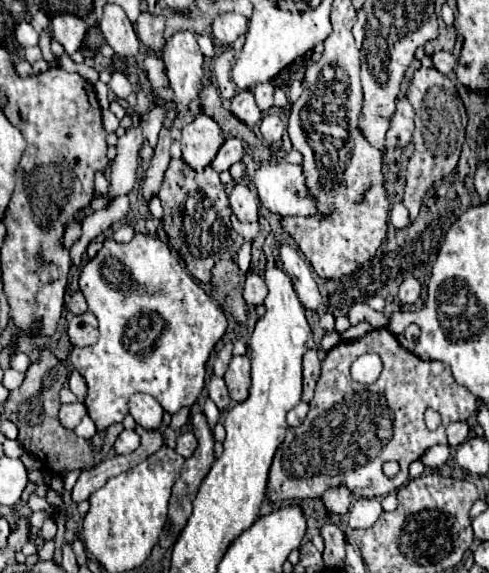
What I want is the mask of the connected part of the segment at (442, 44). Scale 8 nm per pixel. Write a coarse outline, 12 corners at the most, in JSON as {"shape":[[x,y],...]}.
{"shape":[[439,21],[438,36],[425,44],[425,53],[452,51],[457,33],[453,26]]}

